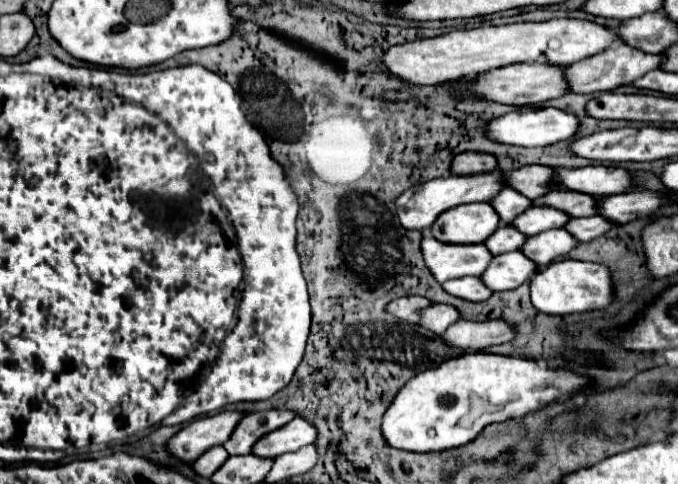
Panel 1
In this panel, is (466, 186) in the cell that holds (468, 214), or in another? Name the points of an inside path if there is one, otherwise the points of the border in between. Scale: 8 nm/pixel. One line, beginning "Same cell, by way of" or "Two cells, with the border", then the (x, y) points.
Two cells, with the border (430, 230), (433, 223), (439, 218), (439, 215), (453, 207), (469, 203), (489, 202)

